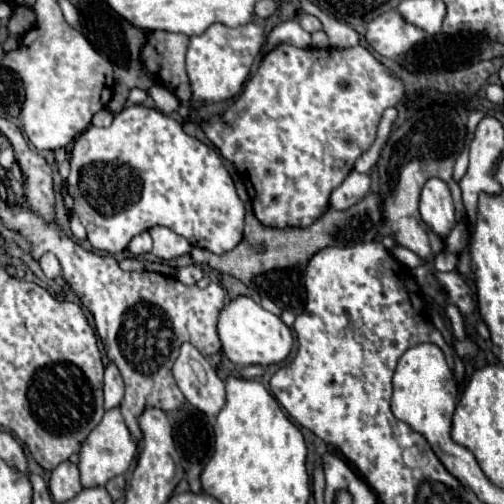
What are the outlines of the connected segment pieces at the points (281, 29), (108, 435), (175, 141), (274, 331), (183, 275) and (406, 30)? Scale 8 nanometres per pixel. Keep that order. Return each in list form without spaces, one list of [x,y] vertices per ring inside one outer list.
[[[285,21],[285,23],[279,23],[277,27],[273,27],[271,33],[267,35],[265,53],[273,51],[277,45],[283,45],[283,43],[299,47],[299,49],[309,49],[311,35],[307,31],[303,31],[297,21]]]
[[[111,409],[103,415],[101,423],[89,433],[89,437],[85,439],[85,443],[81,445],[81,451],[79,451],[79,473],[81,473],[81,485],[87,489],[87,487],[103,487],[109,479],[117,477],[117,475],[123,475],[133,457],[137,453],[137,443],[133,441],[119,409]]]
[[[145,105],[125,107],[115,115],[109,127],[91,125],[75,139],[67,191],[73,197],[75,215],[87,229],[89,243],[97,251],[107,251],[111,255],[125,251],[127,243],[135,235],[149,231],[155,225],[169,227],[177,235],[187,237],[191,245],[213,253],[227,253],[243,239],[245,207],[217,151],[187,135],[181,123],[169,115]]]
[[[235,297],[223,307],[219,315],[219,339],[223,343],[223,353],[235,365],[277,365],[285,361],[293,349],[293,333],[281,321],[281,317],[265,311],[259,303],[249,297]]]
[[[187,265],[187,267],[179,267],[177,269],[177,279],[181,283],[187,283],[187,285],[193,285],[193,283],[199,283],[205,275],[205,269],[201,265]]]
[[[387,11],[369,21],[365,31],[365,43],[379,55],[391,59],[407,53],[407,49],[423,41],[423,37],[425,33],[419,27],[407,25],[395,11]]]

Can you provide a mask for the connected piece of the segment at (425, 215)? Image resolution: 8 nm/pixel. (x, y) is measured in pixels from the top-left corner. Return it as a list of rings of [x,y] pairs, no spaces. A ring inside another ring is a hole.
[[[433,177],[427,181],[427,185],[421,191],[421,203],[419,203],[421,219],[431,231],[445,239],[449,231],[455,225],[455,207],[451,199],[451,191],[445,181]]]

